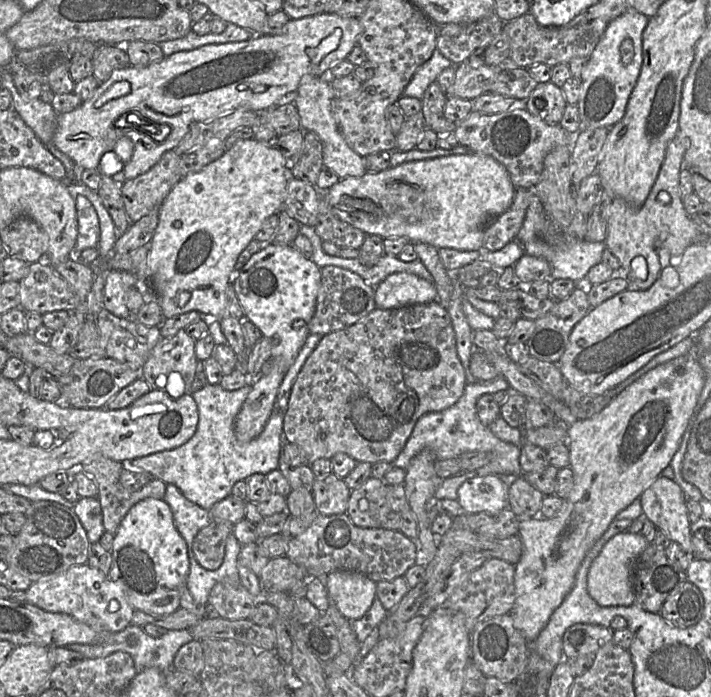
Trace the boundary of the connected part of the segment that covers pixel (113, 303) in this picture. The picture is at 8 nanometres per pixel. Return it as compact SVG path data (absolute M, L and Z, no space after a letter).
M112 270L104 286L104 308L113 315L129 319L133 315L127 307L127 292L135 287L137 277L130 272Z

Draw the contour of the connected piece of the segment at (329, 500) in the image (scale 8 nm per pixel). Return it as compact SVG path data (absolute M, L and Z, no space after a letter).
M334 473L325 478L316 478L311 491L319 514L328 516L346 513L351 490Z

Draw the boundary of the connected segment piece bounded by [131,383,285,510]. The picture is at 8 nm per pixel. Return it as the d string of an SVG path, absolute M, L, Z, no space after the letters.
M209 383L203 389L194 392L192 394L192 397L194 398L194 400L196 401L197 406L198 406L199 422L198 422L197 430L196 430L195 434L193 435L193 437L188 442L186 442L185 444L183 444L182 446L180 446L178 448L163 451L163 452L157 452L154 454L150 454L148 456L139 457L139 458L135 458L135 459L131 460L131 466L133 467L133 470L142 470L142 471L148 472L148 473L152 474L156 479L162 480L166 484L173 484L173 485L177 486L187 499L189 499L193 503L199 505L200 507L204 508L205 510L210 510L214 504L216 504L217 502L219 502L219 501L225 499L226 497L228 497L229 495L231 495L232 488L236 482L238 482L240 480L247 481L247 479L251 475L256 474L256 473L268 475L273 470L278 469L281 447L285 445L285 434L284 434L284 430L283 430L285 413L276 412L278 409L275 410L275 405L274 405L273 413L271 414L270 418L268 419L268 422L266 423L265 428L263 429L263 431L261 432L261 434L258 437L251 440L250 442L239 441L235 435L235 432L234 432L234 422L235 422L236 416L238 415L246 398L250 394L252 387L253 387L252 385L248 384L238 390L225 390L219 384L212 385Z

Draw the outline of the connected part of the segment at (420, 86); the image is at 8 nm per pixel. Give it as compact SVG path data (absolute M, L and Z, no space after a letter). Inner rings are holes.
M436 49L432 57L416 70L402 96L422 99L428 86L450 66L453 66L453 63Z

